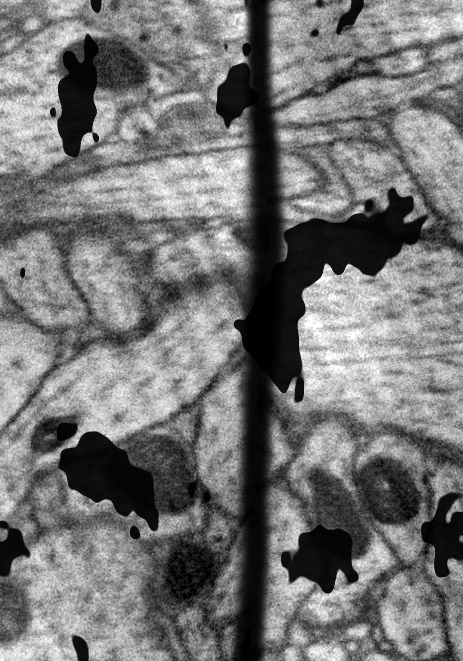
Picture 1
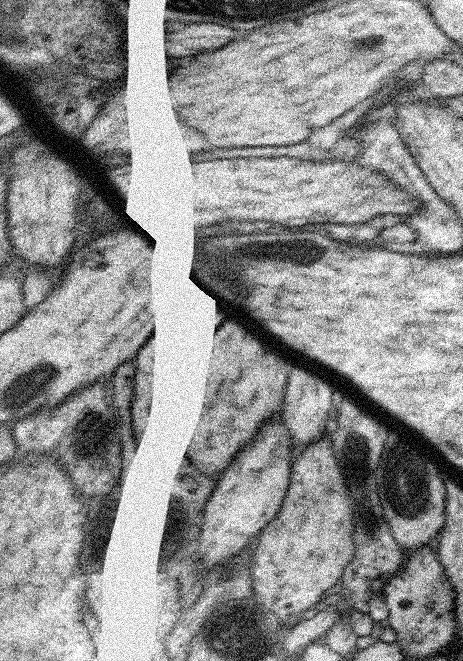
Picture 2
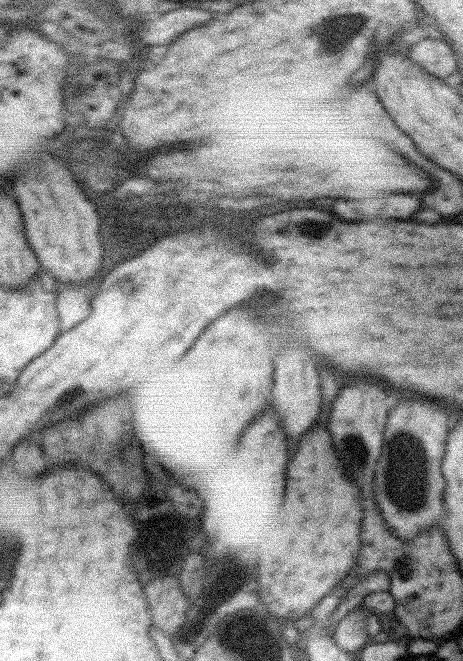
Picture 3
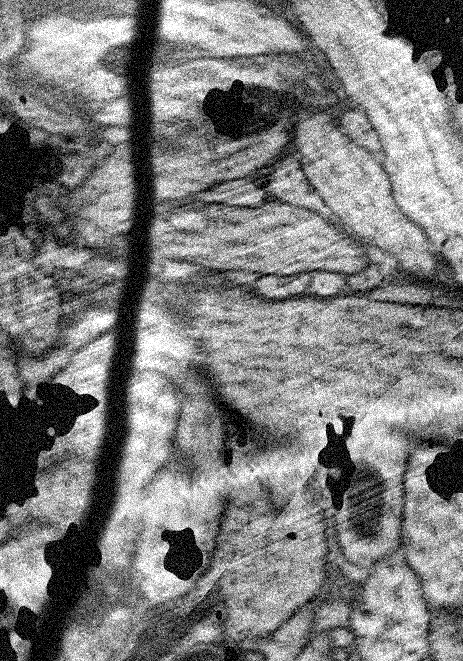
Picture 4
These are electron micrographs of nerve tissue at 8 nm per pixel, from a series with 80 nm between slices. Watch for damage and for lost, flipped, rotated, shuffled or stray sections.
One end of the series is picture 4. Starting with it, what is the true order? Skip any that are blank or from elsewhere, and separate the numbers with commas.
4, 3, 2, 1

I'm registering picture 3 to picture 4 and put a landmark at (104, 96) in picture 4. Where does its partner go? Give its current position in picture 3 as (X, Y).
(126, 15)

